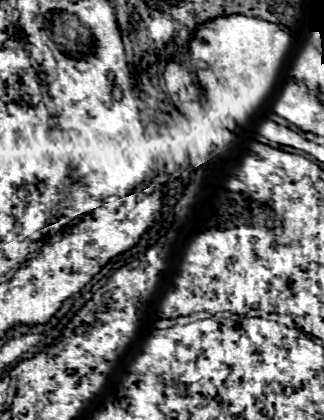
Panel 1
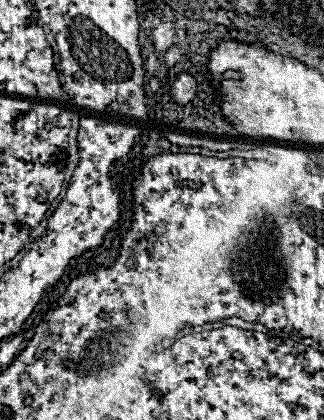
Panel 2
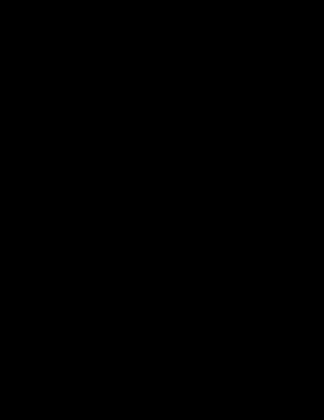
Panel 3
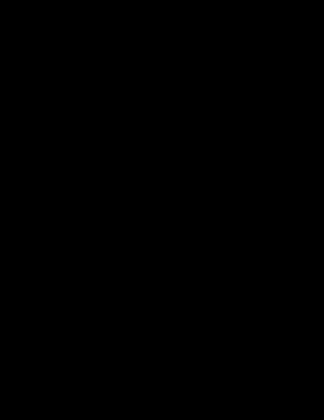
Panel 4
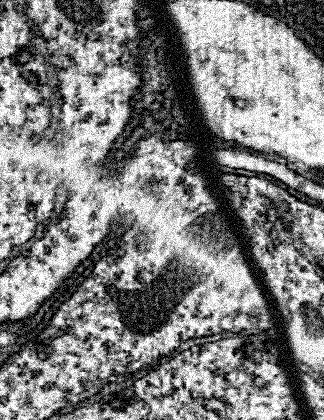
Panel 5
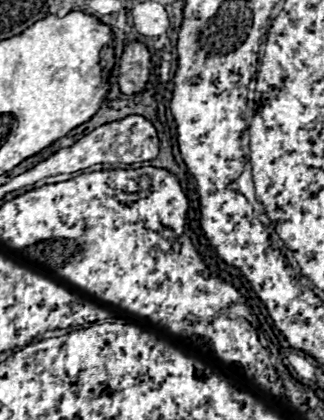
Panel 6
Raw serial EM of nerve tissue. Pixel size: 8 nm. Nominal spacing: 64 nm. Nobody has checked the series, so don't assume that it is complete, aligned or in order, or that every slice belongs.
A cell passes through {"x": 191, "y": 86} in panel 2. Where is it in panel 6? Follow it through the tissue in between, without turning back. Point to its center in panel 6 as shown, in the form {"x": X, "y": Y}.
{"x": 134, "y": 69}

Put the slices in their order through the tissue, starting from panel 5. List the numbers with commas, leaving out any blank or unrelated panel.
5, 1, 6, 2

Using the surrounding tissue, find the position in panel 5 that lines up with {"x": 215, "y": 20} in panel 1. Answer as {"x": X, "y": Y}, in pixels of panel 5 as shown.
{"x": 178, "y": 4}

